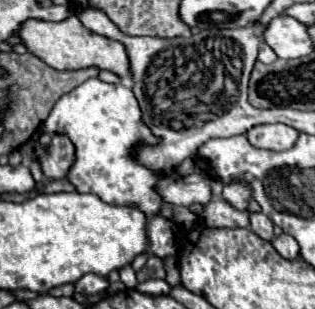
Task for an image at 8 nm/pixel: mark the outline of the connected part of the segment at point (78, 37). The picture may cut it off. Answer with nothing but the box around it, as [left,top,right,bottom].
[19,16,131,78]

